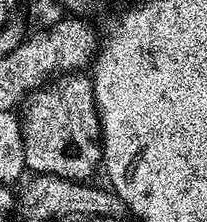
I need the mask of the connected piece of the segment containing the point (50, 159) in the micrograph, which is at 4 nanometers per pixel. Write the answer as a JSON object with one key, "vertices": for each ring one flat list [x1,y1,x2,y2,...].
{"vertices":[[88,73,59,74,25,97,19,110,23,156,33,174,50,174,88,183,101,160,101,121,97,115,93,80]]}

